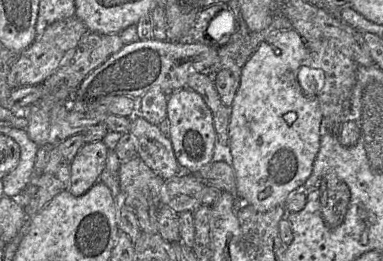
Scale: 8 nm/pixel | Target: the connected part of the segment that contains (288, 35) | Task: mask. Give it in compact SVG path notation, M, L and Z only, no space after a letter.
M294 29L274 32L264 39L253 54L248 58L241 68L240 84L236 91L232 105L229 108L229 161L235 173L238 206L247 204L258 211L267 211L276 206L284 205L286 199L297 190L302 190L303 184L312 172L313 163L320 145L321 111L316 98L308 97L302 91L297 75L302 66L308 67L305 60L308 57L308 48L305 41Z

